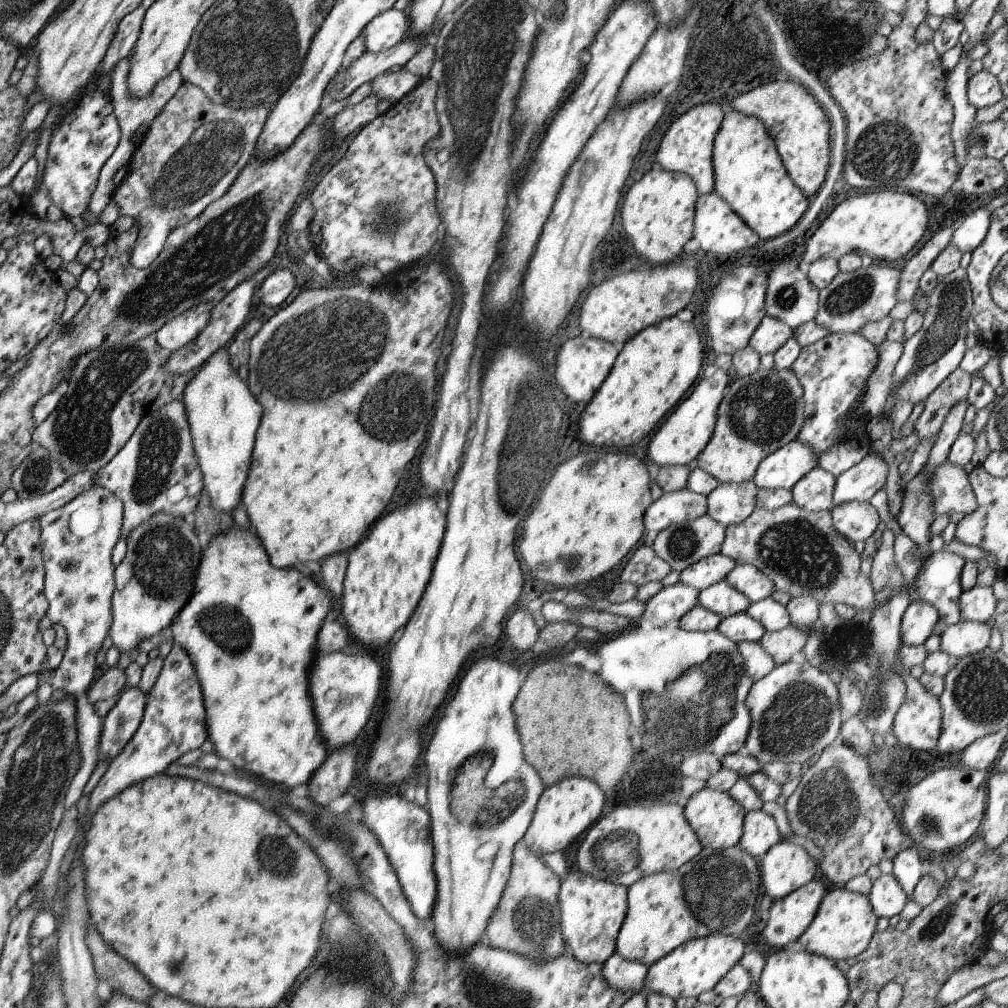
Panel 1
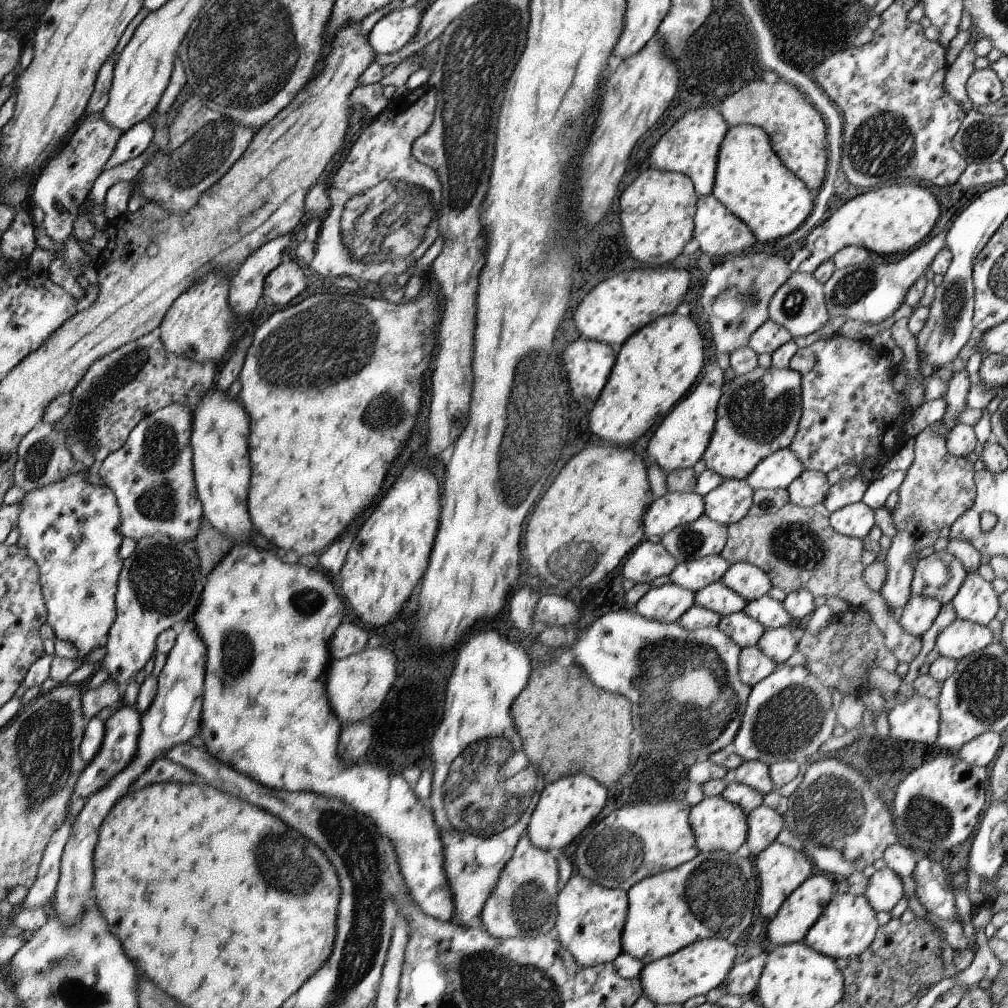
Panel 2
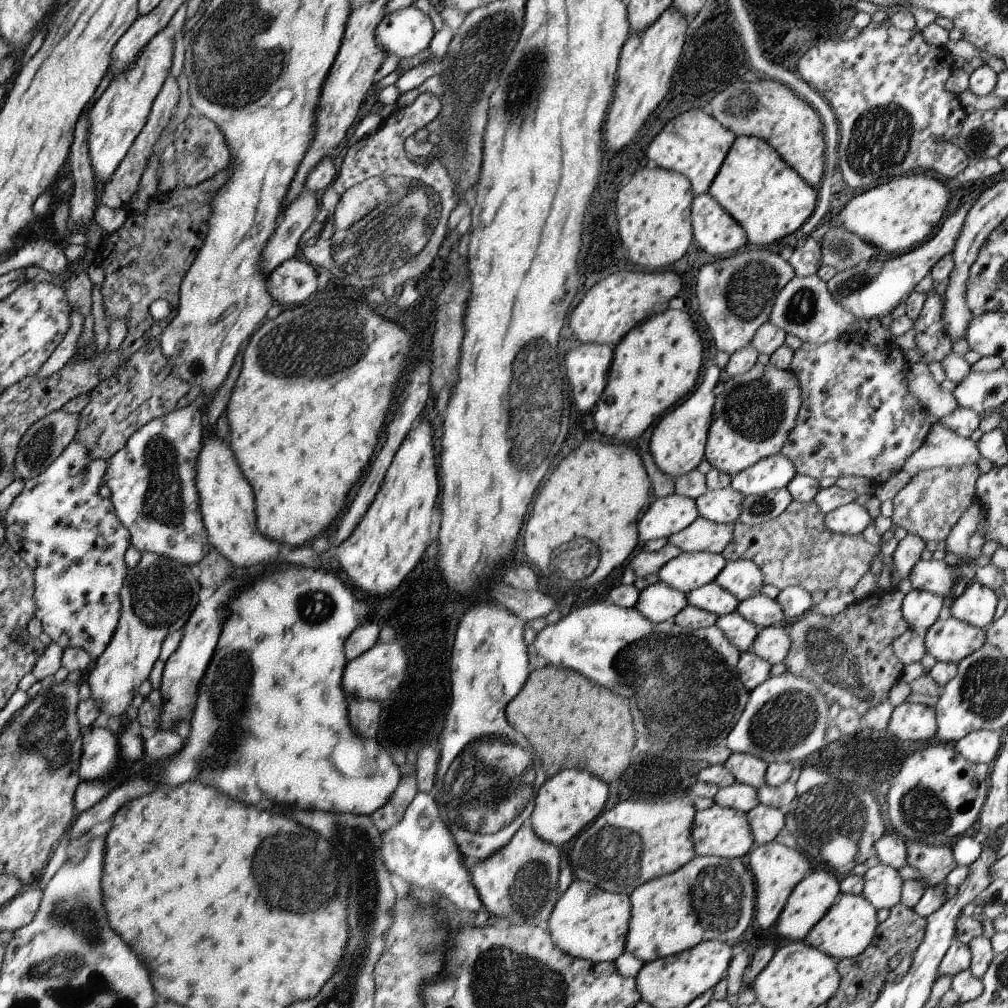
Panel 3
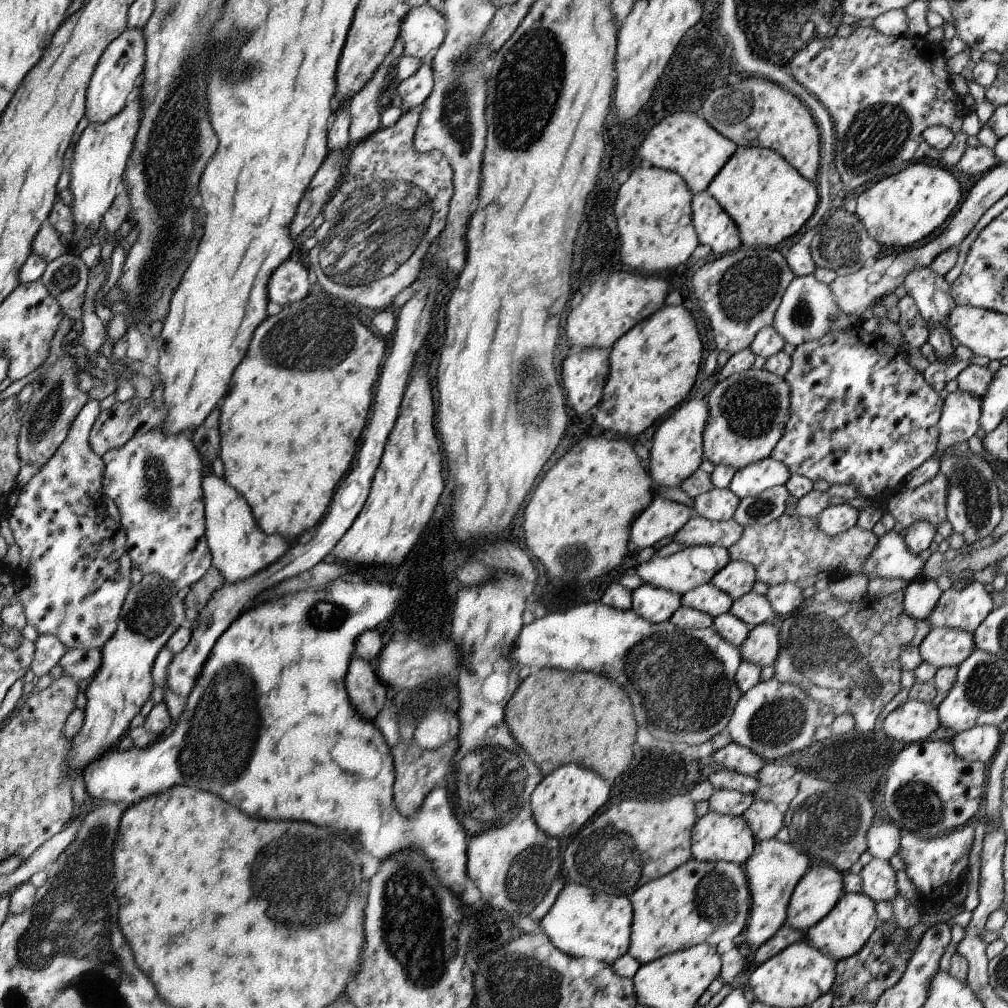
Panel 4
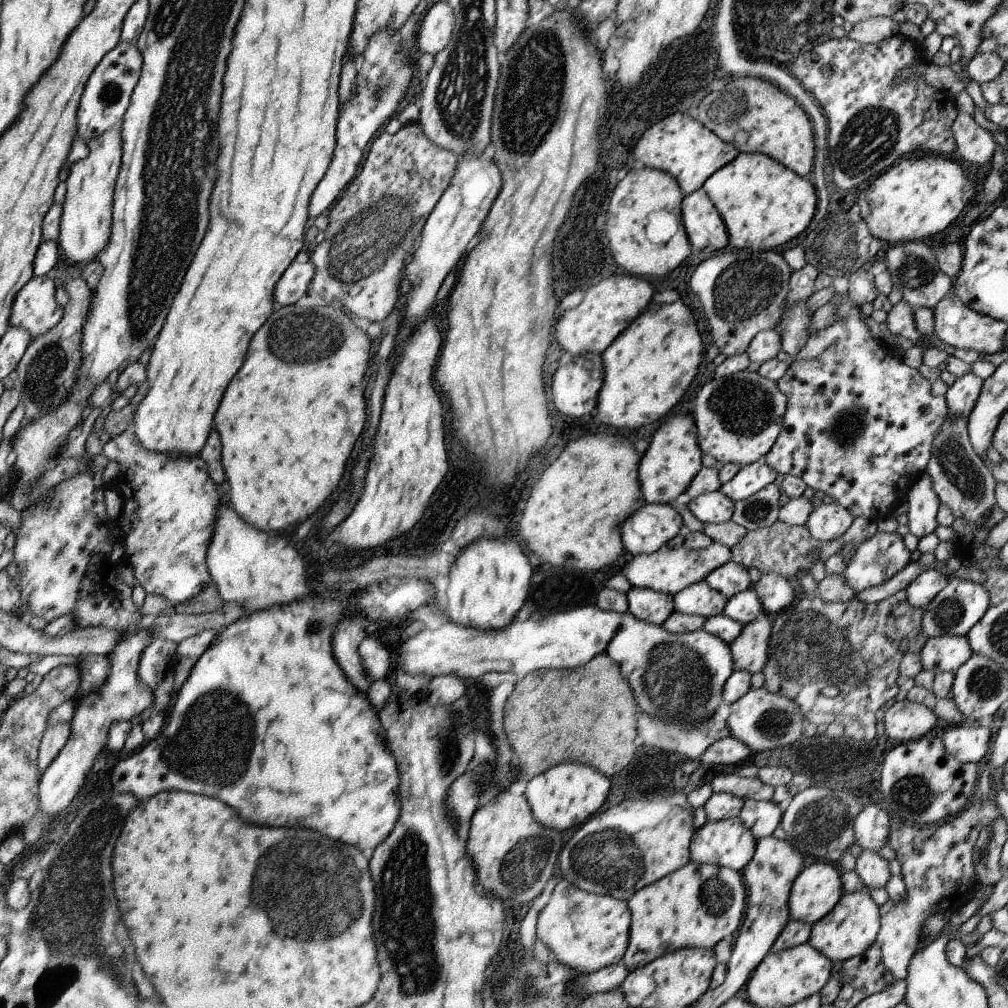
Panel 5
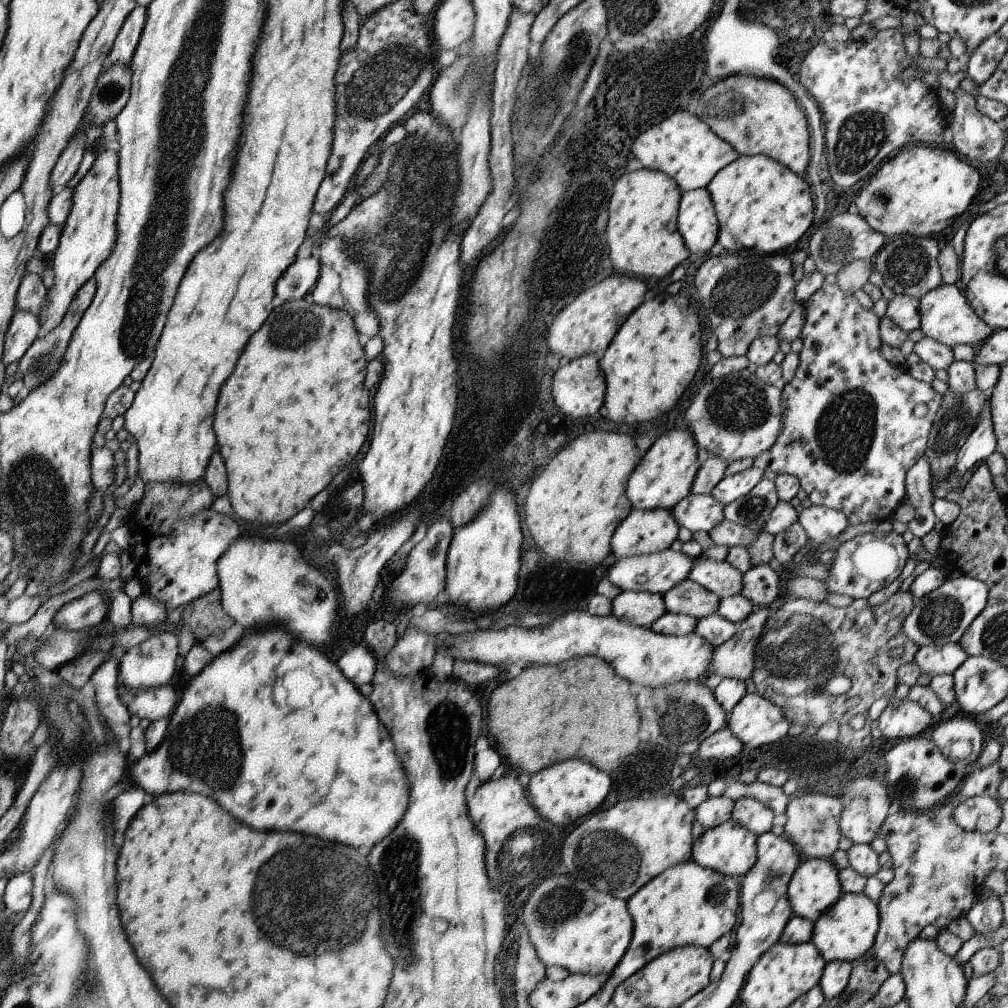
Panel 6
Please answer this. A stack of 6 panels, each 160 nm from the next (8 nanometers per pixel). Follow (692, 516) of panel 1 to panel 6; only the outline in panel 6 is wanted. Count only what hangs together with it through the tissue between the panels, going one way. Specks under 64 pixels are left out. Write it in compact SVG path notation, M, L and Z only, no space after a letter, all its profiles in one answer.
M632 509L612 536L611 552L616 558L662 552L671 548L679 532L671 510Z

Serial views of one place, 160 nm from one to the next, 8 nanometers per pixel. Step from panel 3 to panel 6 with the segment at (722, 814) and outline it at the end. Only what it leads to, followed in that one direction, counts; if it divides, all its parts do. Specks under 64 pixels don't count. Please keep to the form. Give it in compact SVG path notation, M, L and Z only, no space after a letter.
M730 819L716 828L705 830L700 838L693 840L691 860L699 866L710 868L720 874L742 878L756 863L757 835Z

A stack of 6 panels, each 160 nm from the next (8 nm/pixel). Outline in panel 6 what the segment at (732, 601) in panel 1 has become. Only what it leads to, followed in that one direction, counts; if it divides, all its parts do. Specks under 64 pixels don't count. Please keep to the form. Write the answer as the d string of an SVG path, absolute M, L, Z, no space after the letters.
M689 579L676 584L674 588L662 594L666 613L682 614L697 620L715 614L718 610L719 598Z

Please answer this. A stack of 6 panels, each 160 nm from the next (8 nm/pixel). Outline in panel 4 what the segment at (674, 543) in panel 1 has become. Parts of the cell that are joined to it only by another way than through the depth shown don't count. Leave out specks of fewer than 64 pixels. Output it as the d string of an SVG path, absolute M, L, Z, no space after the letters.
M694 515L673 537L684 547L692 545L718 545L727 549L745 532L736 519L711 521Z

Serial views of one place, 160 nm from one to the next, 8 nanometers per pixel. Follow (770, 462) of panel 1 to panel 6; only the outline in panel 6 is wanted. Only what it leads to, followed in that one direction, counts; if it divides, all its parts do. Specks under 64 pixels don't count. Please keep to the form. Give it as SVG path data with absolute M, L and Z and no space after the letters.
M756 467L748 468L733 476L725 476L716 484L711 496L714 496L717 502L726 506L748 494L763 479L763 476L764 471Z

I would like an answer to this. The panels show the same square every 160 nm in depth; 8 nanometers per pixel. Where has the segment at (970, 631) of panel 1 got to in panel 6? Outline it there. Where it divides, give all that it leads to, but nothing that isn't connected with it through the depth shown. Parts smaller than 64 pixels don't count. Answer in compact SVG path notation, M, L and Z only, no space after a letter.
M960 643L945 646L922 646L915 655L915 664L921 673L932 677L950 675L967 660L968 656Z

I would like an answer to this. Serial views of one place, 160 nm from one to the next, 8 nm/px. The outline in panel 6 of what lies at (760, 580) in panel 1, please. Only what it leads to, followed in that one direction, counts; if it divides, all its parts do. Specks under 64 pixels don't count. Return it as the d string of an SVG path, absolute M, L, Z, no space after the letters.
M698 557L692 564L688 579L719 597L741 594L742 590L742 572L726 561Z

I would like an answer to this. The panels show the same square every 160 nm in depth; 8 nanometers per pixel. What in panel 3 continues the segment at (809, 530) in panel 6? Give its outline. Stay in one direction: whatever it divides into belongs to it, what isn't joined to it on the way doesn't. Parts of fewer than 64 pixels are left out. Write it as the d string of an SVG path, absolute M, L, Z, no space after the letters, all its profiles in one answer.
M856 501L842 505L825 516L826 526L832 532L845 535L862 535L872 520L866 507Z

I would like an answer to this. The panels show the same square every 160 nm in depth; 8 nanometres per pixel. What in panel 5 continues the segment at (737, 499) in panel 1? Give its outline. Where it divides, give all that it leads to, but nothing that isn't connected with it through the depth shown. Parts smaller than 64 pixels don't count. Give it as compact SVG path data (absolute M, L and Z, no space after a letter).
M719 490L702 493L688 503L688 508L702 524L729 521L732 518L734 507L735 501Z

